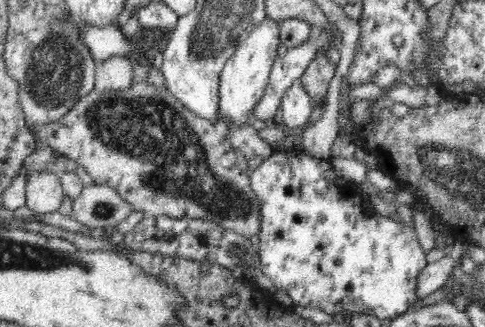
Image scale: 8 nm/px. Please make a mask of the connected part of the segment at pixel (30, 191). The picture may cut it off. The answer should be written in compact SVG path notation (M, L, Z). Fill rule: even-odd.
M31 171L28 173L25 186L26 207L34 213L55 213L61 201L64 191L59 174L43 171Z

